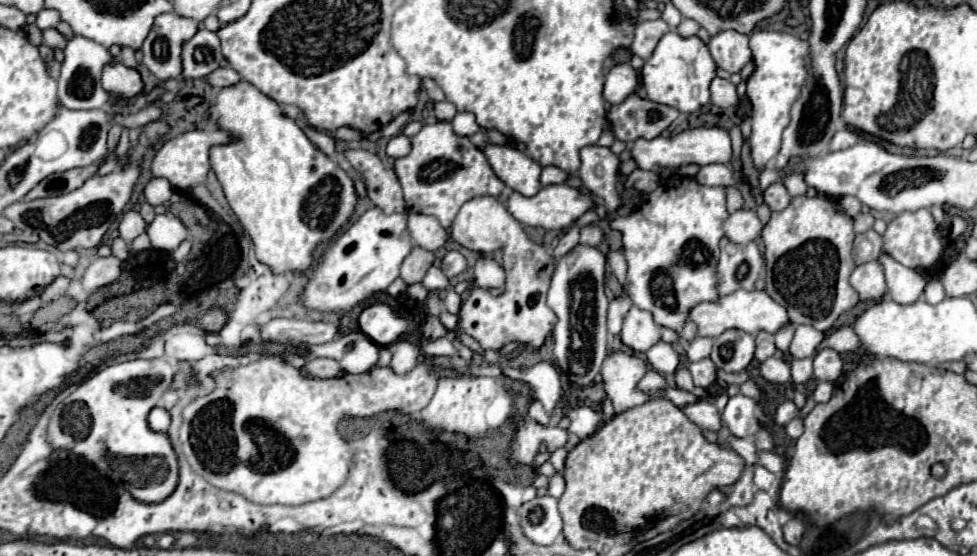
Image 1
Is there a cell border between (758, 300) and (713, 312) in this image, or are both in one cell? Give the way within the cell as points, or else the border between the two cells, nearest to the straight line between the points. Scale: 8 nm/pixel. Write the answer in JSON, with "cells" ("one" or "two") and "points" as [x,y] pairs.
{"cells":"one","points":[[742,313]]}

